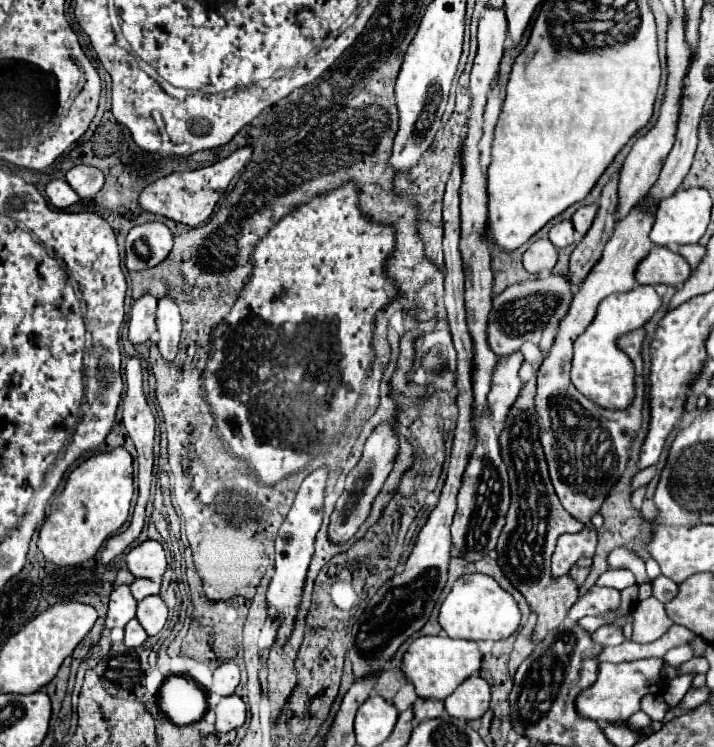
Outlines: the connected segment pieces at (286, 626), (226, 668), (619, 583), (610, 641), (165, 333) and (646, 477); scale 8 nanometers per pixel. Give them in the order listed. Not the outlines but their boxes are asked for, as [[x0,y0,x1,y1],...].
[[267,469,327,647],[209,663,239,697],[597,569,635,591],[593,625,625,647],[157,297,181,363],[631,467,655,493]]

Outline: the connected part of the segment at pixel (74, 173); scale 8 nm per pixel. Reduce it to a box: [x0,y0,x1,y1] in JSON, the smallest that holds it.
[67,165,103,199]

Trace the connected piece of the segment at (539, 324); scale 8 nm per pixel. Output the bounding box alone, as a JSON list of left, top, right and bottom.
[487,275,573,357]

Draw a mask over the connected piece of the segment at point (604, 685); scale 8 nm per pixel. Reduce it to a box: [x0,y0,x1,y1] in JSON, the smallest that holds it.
[577,659,665,723]

